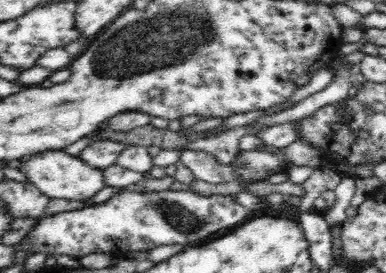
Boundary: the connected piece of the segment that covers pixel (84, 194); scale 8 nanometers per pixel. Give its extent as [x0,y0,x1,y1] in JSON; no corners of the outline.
[21,149,107,202]

